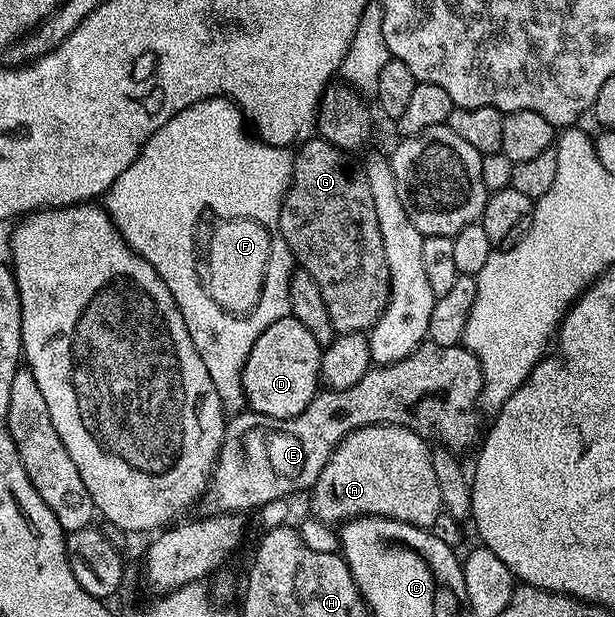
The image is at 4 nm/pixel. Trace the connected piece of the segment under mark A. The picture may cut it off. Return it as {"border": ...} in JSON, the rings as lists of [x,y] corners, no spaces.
{"border":[[[373,424],[348,433],[314,483],[309,515],[331,526],[361,516],[380,516],[433,529],[444,509],[440,482],[436,482],[436,470],[432,470],[434,452],[426,444],[427,437],[399,424]]]}

